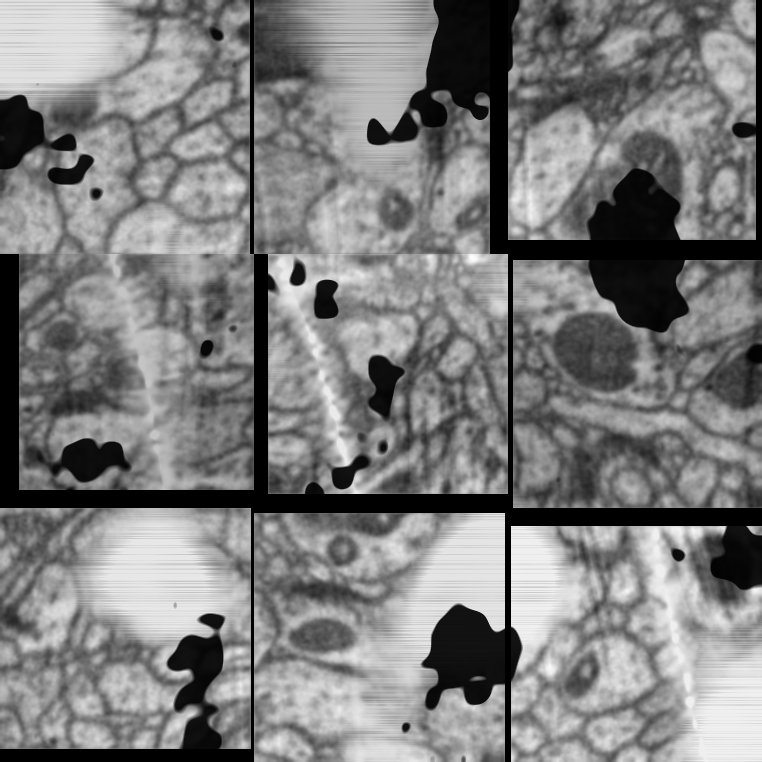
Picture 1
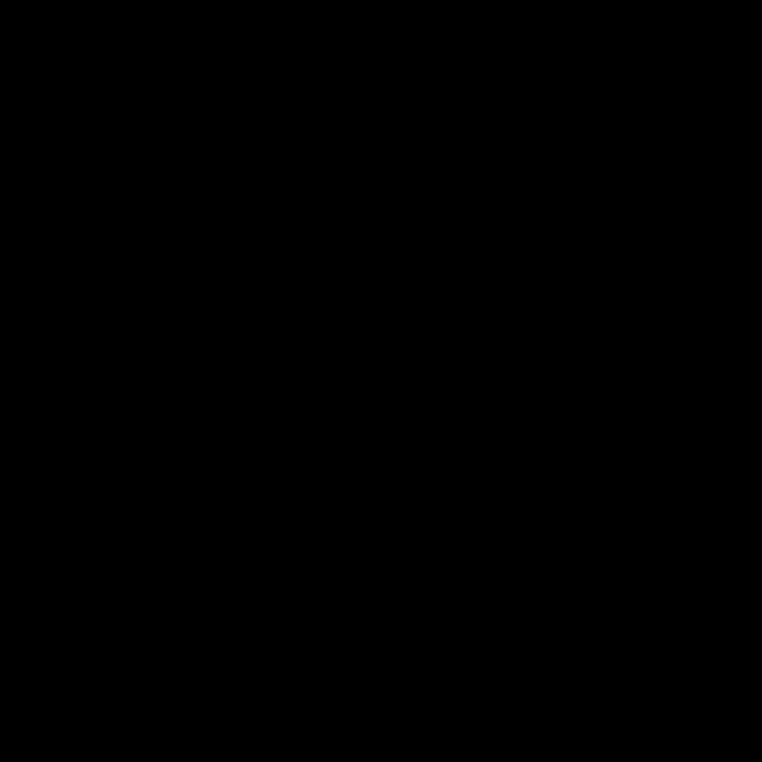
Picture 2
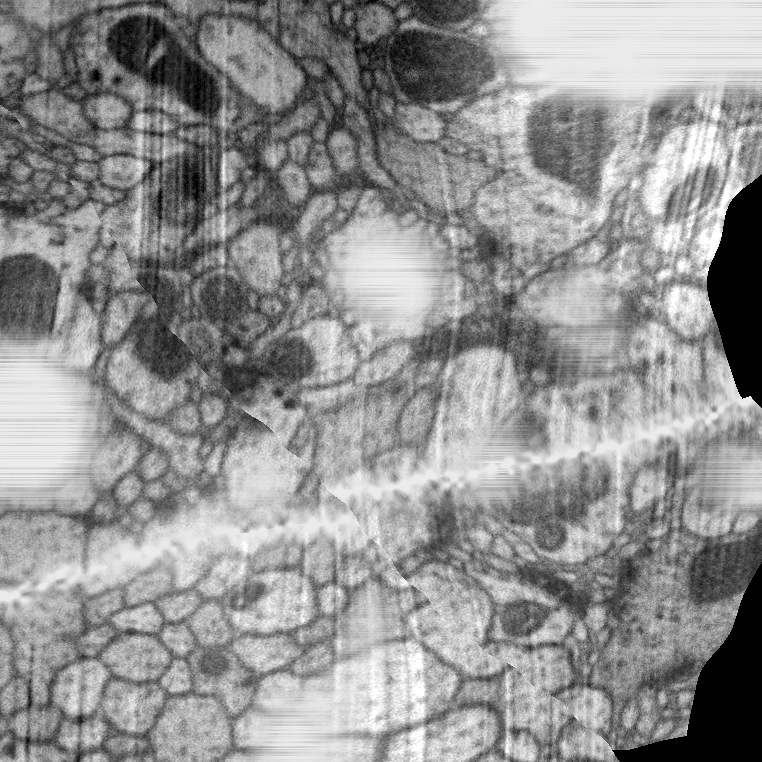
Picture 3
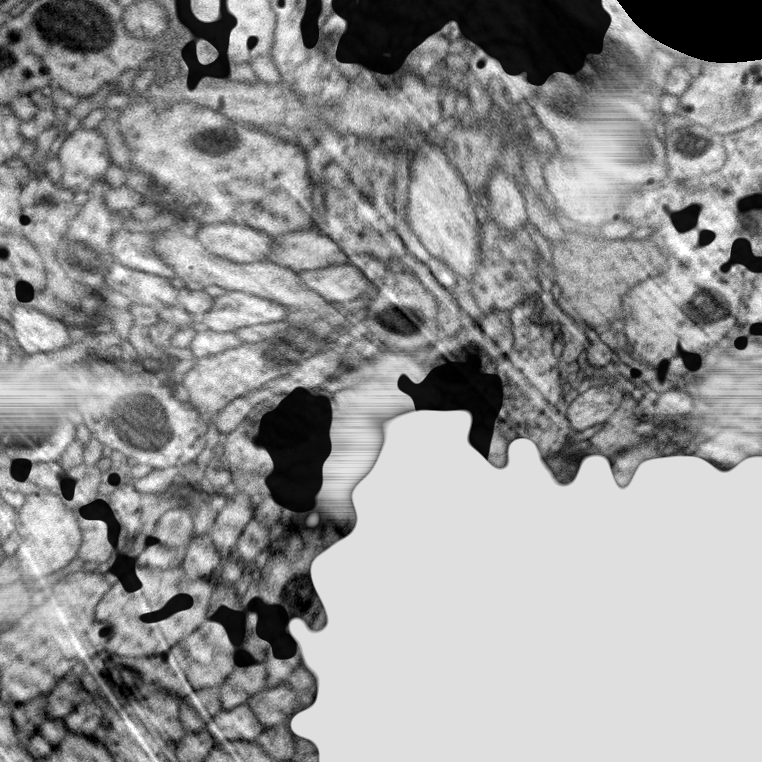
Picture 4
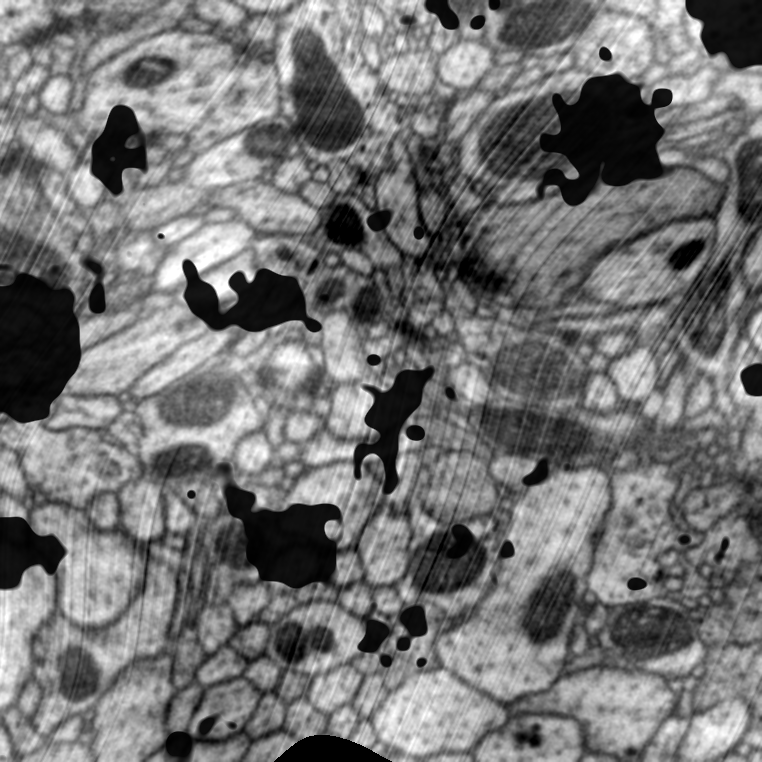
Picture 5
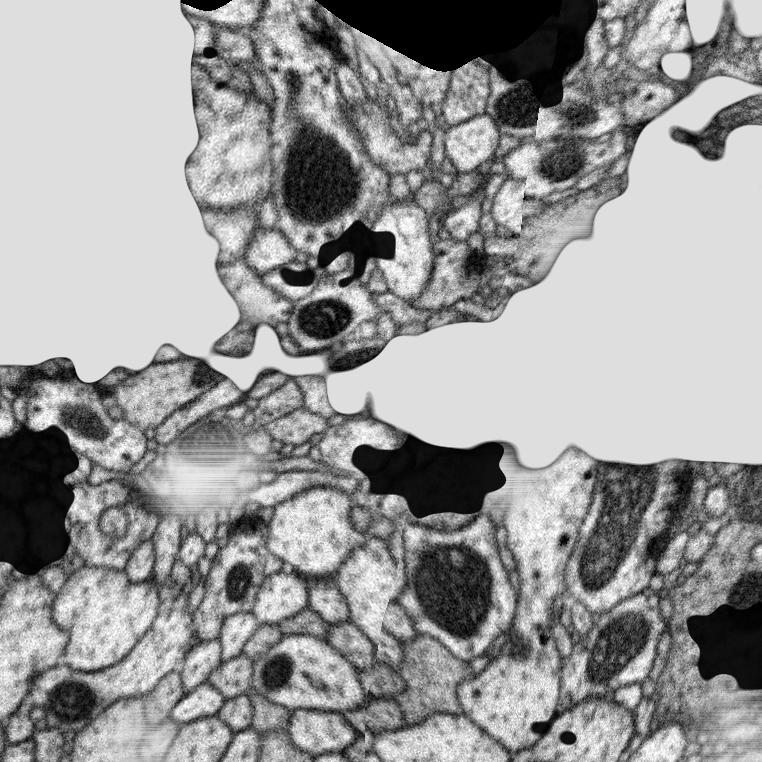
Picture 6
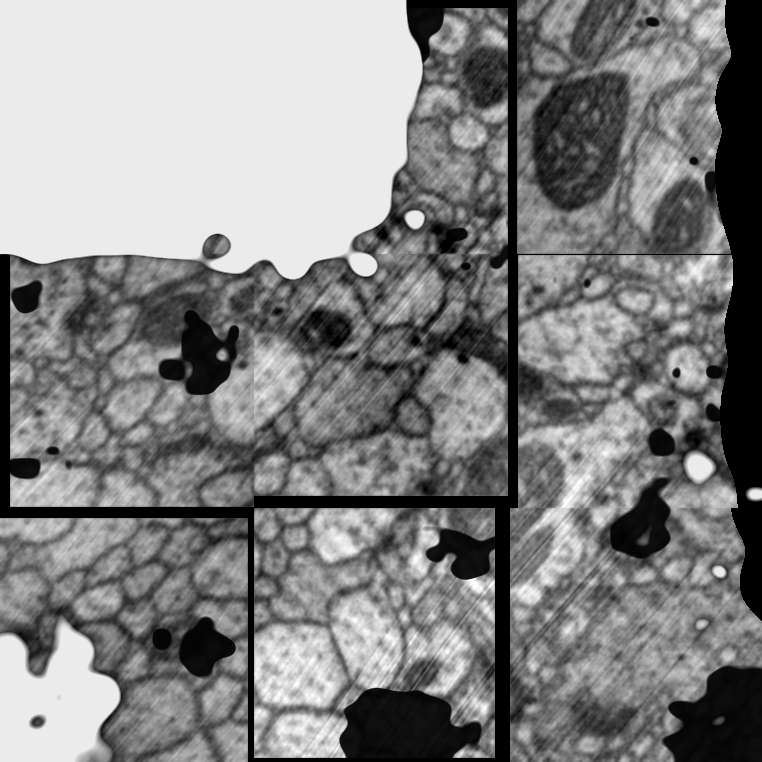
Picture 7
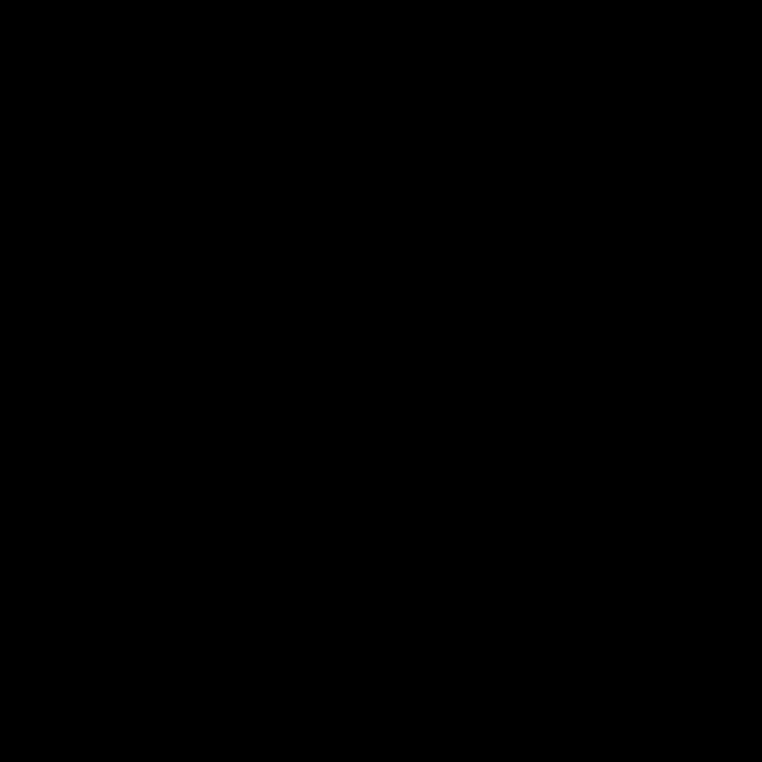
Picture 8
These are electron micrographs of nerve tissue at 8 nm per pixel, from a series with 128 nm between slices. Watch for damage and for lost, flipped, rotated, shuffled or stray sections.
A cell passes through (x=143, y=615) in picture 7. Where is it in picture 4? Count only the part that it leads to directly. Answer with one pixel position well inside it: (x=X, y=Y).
(x=277, y=743)

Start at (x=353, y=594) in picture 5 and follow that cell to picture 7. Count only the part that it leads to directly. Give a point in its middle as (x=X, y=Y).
(x=262, y=521)

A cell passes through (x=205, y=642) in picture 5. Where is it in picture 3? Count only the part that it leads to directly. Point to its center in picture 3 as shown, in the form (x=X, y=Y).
(x=150, y=586)

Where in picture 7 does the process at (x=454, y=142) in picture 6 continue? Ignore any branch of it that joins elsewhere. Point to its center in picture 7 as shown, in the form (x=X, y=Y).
(x=445, y=35)

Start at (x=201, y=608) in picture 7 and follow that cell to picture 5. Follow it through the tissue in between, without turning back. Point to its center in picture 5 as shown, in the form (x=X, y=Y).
(x=325, y=692)

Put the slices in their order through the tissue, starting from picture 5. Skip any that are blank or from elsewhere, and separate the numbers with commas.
5, 6, 4, 1, 3, 7

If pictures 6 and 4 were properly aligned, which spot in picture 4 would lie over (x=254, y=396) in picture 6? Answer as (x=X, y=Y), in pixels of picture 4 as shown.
(x=334, y=390)

